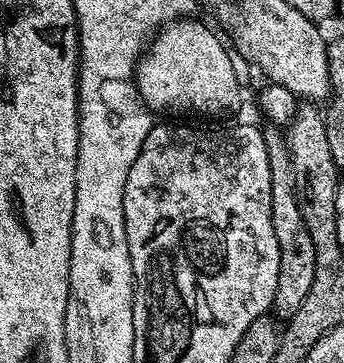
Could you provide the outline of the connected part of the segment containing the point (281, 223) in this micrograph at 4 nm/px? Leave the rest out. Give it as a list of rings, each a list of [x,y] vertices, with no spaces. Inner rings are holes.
[[[266,127],[262,129],[262,134],[268,147],[268,167],[272,171],[272,231],[276,231],[276,243],[280,247],[280,275],[276,279],[276,295],[272,309],[279,318],[282,316],[282,319],[288,319],[296,315],[304,299],[308,299],[308,291],[316,275],[316,250],[312,247],[304,215],[300,215],[298,194],[294,192],[292,155],[286,146],[283,130]]]

